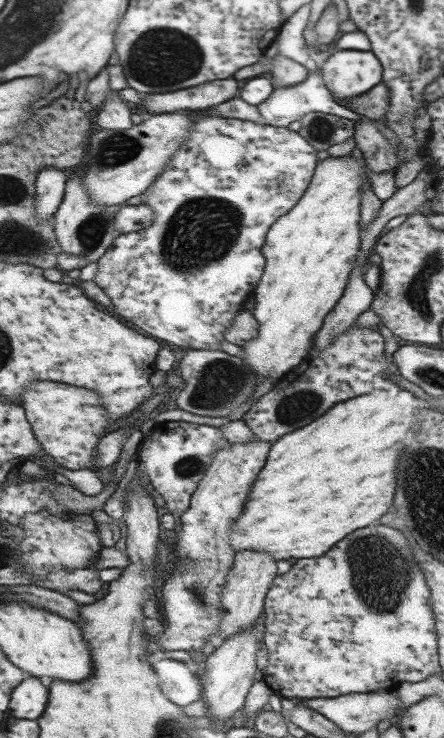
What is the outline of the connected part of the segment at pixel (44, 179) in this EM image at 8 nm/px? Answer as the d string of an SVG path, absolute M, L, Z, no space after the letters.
M56 168L40 172L37 181L36 206L39 207L39 216L44 221L52 219L53 215L60 210L70 177L66 172Z

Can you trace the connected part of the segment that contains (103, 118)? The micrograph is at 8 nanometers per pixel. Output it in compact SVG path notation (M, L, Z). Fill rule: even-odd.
M110 92L99 113L97 124L102 129L131 130L134 127L134 122L132 122L130 104L124 98L120 98L120 94Z

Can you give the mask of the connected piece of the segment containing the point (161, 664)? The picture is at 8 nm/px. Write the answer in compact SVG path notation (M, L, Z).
M162 656L156 658L152 666L160 670L159 678L163 694L168 694L168 699L177 706L186 707L195 704L202 698L202 682L200 673L184 668L180 661L166 659Z

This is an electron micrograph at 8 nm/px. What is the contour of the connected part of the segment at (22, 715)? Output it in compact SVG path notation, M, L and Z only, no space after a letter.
M29 676L16 689L12 699L13 717L20 719L40 720L47 713L51 704L50 684L36 676Z

